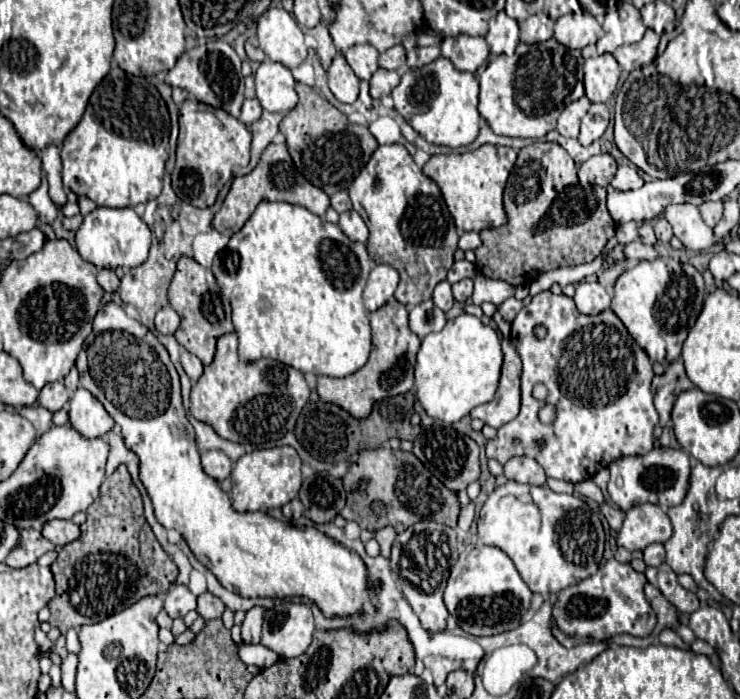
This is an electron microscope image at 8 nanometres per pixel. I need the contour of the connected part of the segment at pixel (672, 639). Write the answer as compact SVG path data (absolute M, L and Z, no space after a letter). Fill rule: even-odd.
M665 629L661 632L661 643L669 646L676 646L682 649L690 649L689 645L686 644L672 629Z

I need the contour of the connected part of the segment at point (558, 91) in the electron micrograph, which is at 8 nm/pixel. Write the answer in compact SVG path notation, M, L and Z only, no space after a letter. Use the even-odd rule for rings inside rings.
M554 38L540 44L520 44L514 56L498 56L488 62L480 80L478 112L494 134L510 138L544 138L556 128L556 120L564 110L566 90L566 48Z

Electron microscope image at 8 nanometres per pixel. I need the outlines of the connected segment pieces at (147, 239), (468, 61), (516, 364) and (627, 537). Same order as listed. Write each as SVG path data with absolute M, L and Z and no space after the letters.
M96 208L84 216L76 232L76 248L80 256L96 268L136 268L148 258L152 232L148 224L134 212L134 208Z
M472 36L444 38L440 50L442 56L448 58L462 72L476 72L476 68L482 66L490 56L486 40Z
M502 340L504 352L504 366L502 378L496 392L496 398L490 404L482 404L470 412L472 418L484 420L492 428L500 428L506 422L514 420L520 410L520 374L522 374L522 360L512 346L510 340Z
M638 504L626 512L618 532L618 546L634 552L644 550L652 542L666 542L672 536L672 524L666 512L656 504Z

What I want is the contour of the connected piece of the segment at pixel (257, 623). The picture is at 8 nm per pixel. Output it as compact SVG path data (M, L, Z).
M252 608L246 612L246 620L242 624L242 640L246 644L260 644L262 614L264 614L264 608Z

